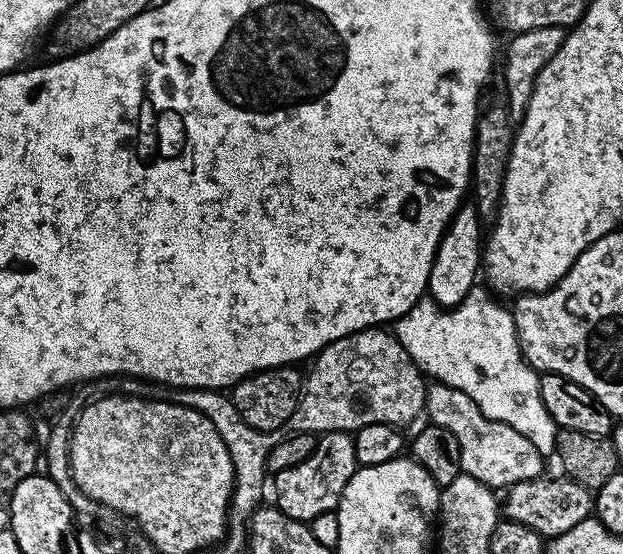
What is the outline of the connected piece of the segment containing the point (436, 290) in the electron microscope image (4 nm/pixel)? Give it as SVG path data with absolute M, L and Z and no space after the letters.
M472 203L462 204L457 213L445 227L445 233L433 256L429 272L428 296L442 307L452 307L460 303L478 284L479 270L483 265L483 229L482 218L477 216L477 206Z

